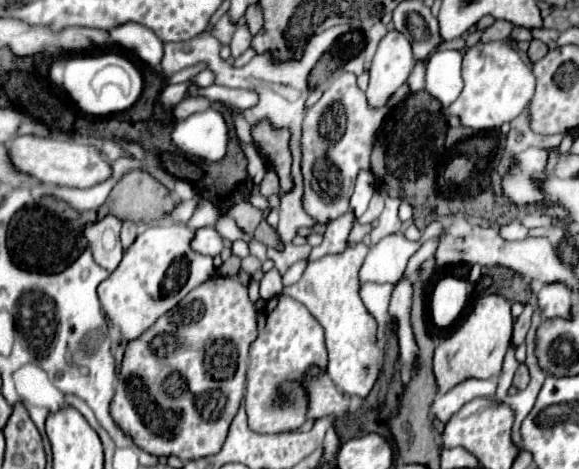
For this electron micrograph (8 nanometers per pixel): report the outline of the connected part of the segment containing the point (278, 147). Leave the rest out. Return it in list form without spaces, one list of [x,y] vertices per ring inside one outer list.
[[[259,124],[253,128],[253,138],[259,144],[259,150],[269,166],[273,166],[281,180],[281,190],[291,188],[291,154],[289,154],[289,132],[273,130],[269,124]]]

